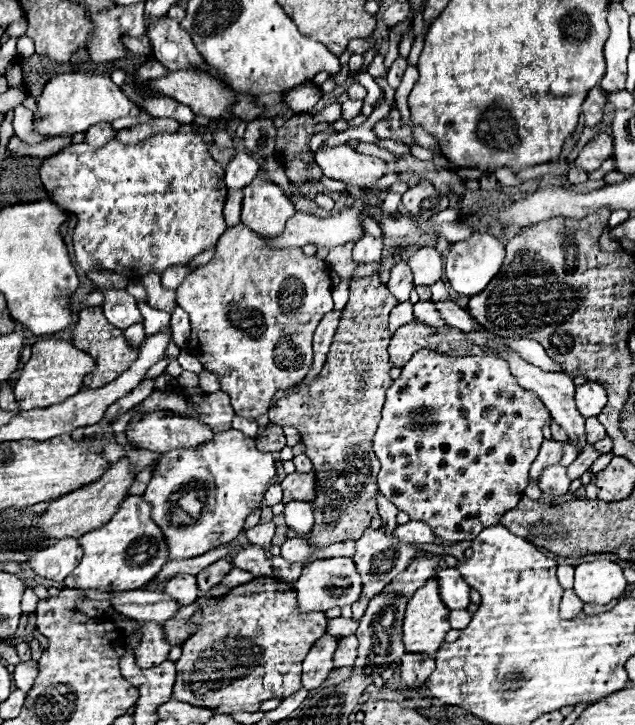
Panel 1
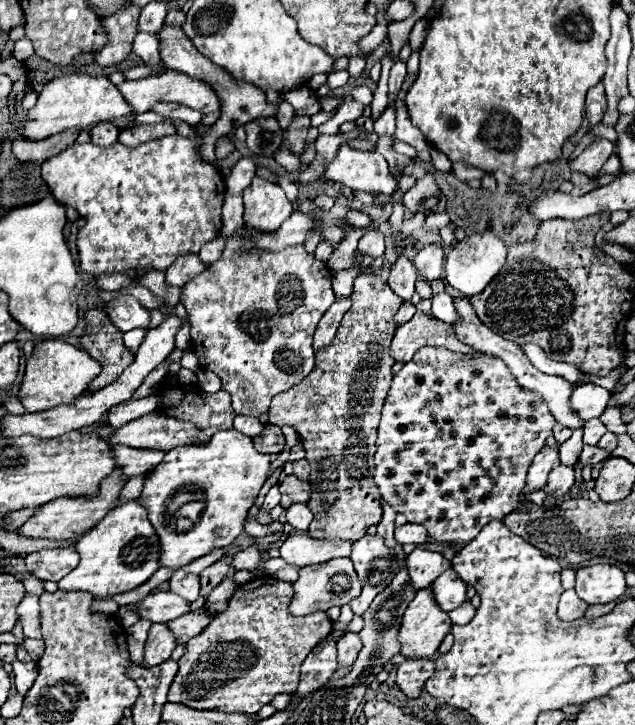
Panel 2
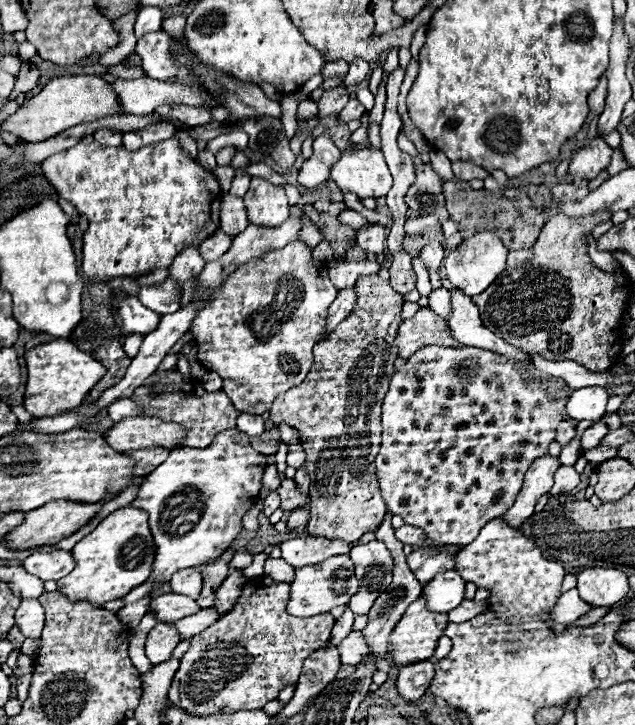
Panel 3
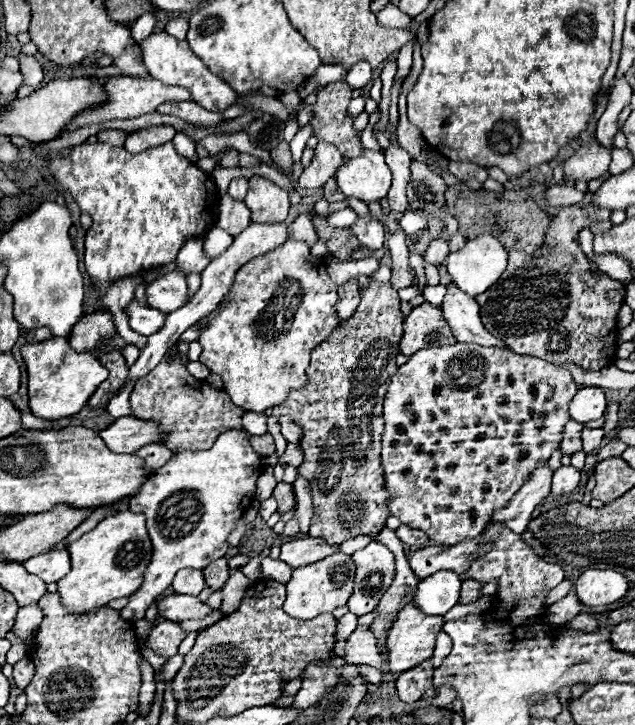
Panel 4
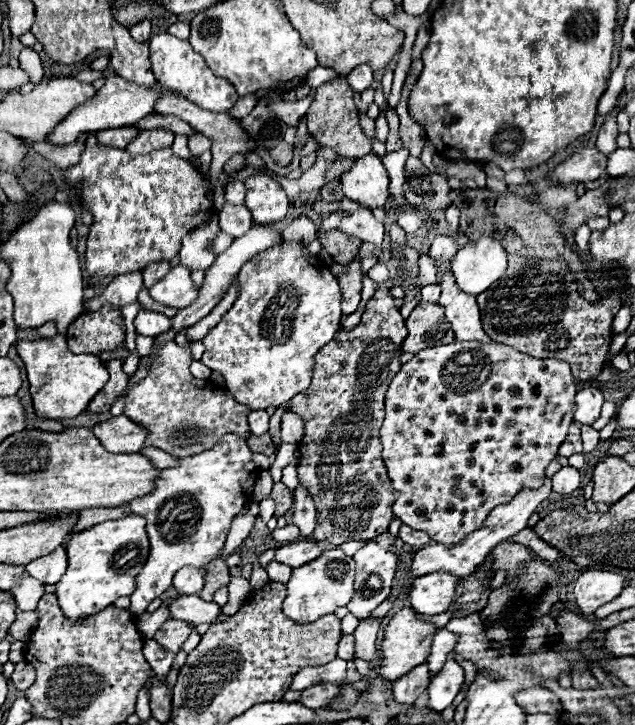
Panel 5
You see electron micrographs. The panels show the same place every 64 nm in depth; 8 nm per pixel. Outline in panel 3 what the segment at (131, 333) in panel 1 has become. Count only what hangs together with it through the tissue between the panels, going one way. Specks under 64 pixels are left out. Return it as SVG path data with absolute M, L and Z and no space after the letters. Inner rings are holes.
M132 334L132 336L128 336L128 338L124 340L124 352L126 352L130 358L134 358L134 354L138 354L138 346L140 346L140 342L142 342L142 336L140 336L140 334Z

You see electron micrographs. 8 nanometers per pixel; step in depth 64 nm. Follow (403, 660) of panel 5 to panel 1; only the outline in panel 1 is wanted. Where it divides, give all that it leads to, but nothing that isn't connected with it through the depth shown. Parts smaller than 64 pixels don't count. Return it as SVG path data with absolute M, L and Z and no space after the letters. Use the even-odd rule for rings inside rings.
M428 580L420 590L416 590L406 606L402 626L402 642L406 652L436 654L448 630L448 608L440 600L438 582Z

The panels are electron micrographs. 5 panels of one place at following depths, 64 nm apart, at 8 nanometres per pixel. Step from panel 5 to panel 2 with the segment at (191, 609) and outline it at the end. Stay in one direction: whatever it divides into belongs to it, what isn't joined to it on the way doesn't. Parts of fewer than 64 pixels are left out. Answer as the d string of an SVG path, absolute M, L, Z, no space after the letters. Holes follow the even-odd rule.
M158 592L158 594L148 594L144 600L136 602L140 618L148 618L152 622L170 622L176 620L184 614L190 612L190 604L172 592Z

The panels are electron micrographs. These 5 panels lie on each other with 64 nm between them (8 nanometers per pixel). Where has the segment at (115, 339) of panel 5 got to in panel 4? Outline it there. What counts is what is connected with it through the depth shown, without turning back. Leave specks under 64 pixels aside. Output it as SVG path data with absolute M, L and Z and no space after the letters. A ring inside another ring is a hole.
M104 308L102 312L82 316L74 324L68 340L76 352L92 352L96 348L106 346L108 340L114 338L114 334L116 334L114 318L112 318L110 310Z

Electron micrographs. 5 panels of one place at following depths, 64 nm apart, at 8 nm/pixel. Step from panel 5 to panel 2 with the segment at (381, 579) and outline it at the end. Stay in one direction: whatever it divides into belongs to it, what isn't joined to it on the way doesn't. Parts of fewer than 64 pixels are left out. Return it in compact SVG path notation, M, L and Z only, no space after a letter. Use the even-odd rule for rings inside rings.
M364 536L354 542L354 554L350 560L356 566L358 578L362 580L362 594L350 602L350 608L356 616L362 616L376 594L380 594L398 572L400 560L392 554L392 550L378 536Z

